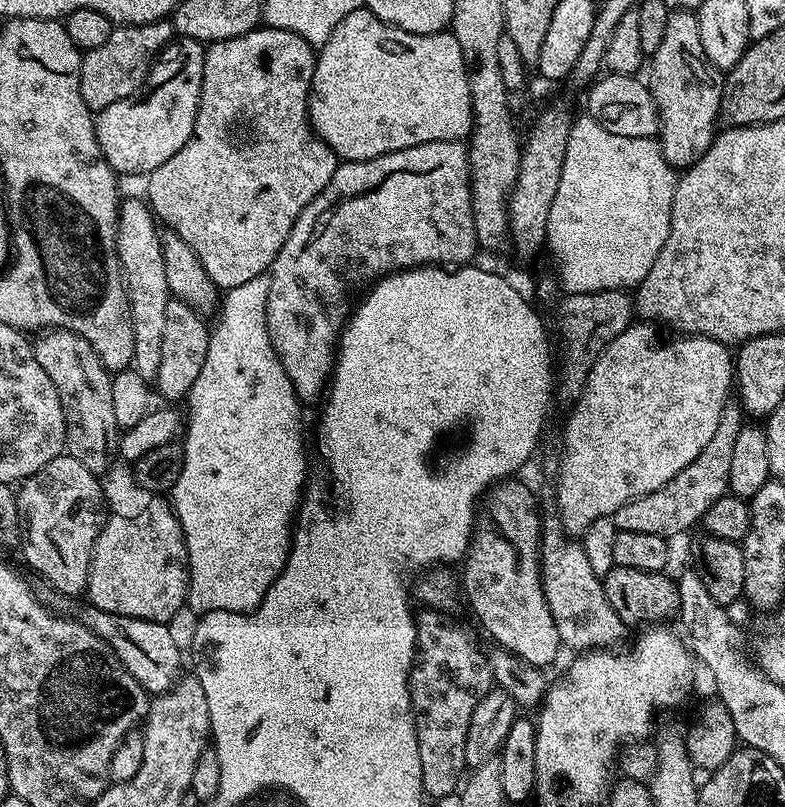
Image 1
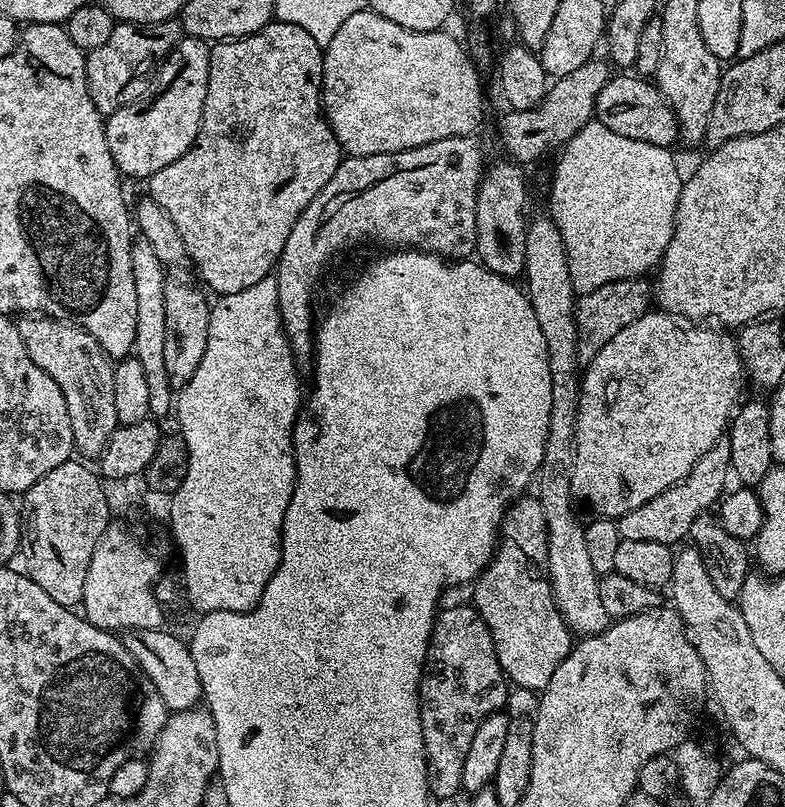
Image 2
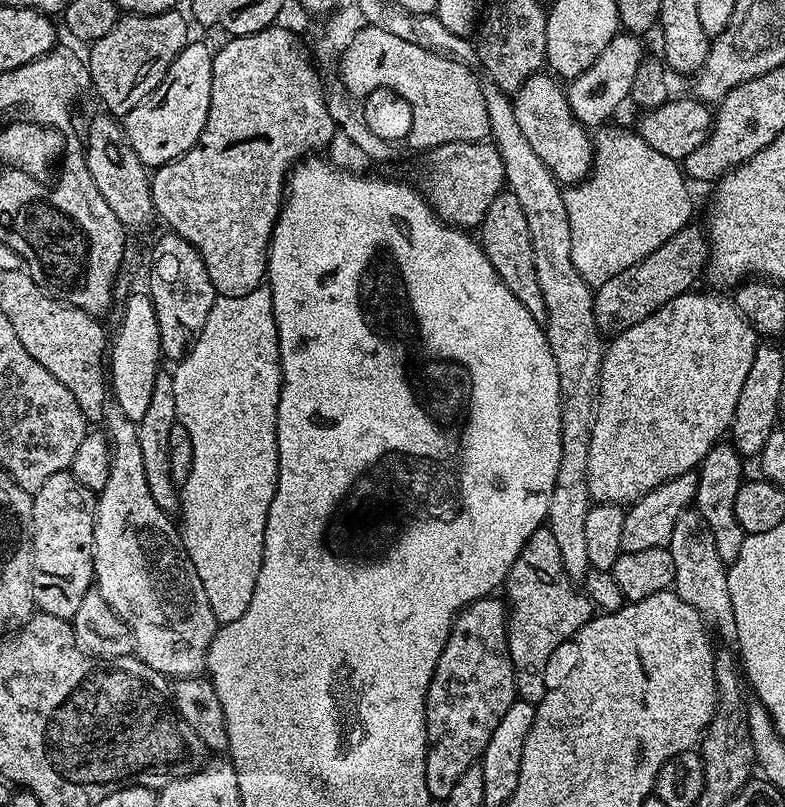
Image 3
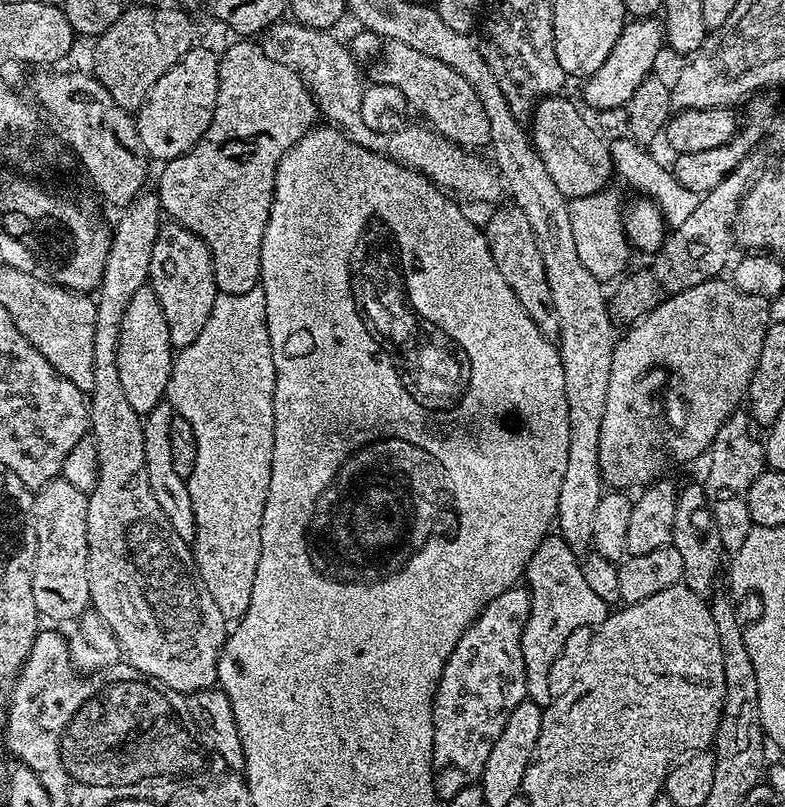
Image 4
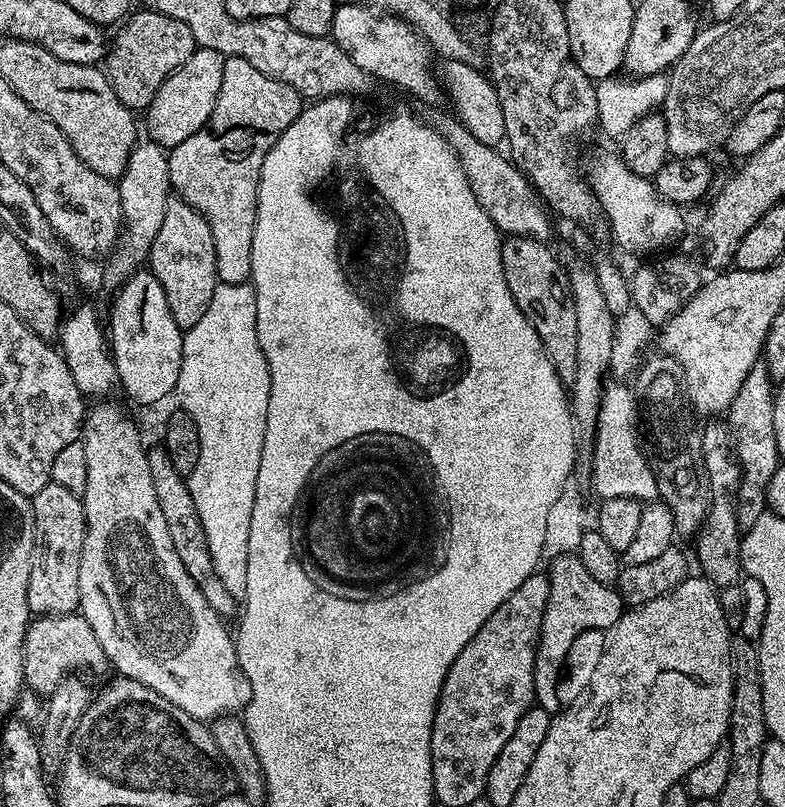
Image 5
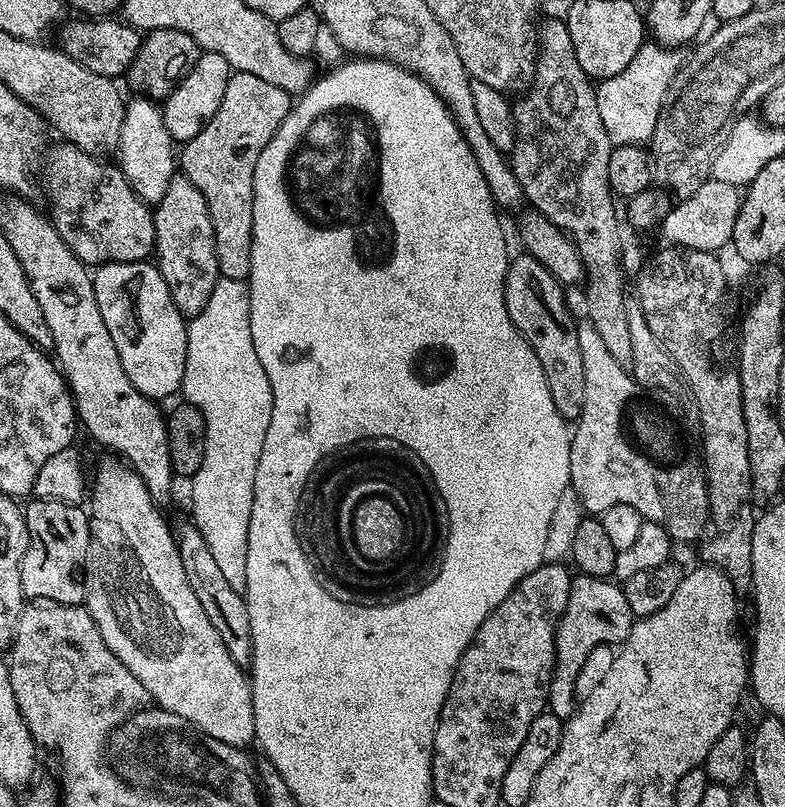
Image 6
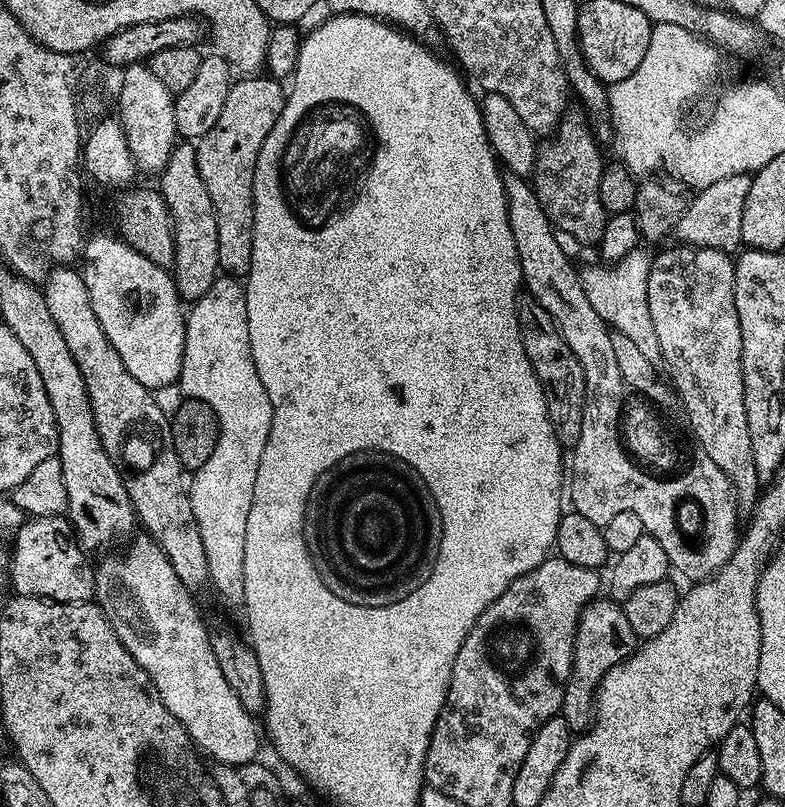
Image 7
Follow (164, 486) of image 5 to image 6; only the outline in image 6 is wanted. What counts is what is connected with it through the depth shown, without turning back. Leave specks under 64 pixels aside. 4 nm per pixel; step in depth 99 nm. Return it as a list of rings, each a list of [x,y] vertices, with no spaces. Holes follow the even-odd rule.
[[[184,518],[174,524],[172,537],[176,539],[178,558],[182,558],[182,570],[186,570],[190,590],[194,590],[202,610],[206,610],[206,618],[210,618],[214,630],[218,630],[218,635],[222,637],[230,658],[234,658],[234,662],[238,665],[251,665],[252,635],[250,634],[247,599],[241,593],[236,592],[234,586],[230,586],[230,582],[226,582],[226,577],[222,575],[220,567],[216,565],[210,546],[206,546],[206,538],[202,538],[202,530],[198,530],[198,526],[192,523],[191,519]]]

